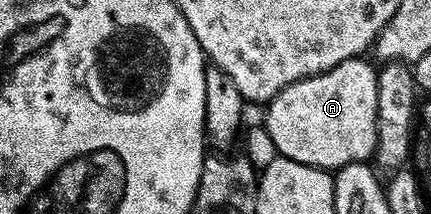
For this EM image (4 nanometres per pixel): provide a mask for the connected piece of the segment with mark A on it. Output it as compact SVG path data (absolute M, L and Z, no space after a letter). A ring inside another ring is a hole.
M364 57L347 59L320 75L299 79L282 89L282 93L278 93L266 104L265 111L268 112L264 115L262 126L275 145L277 156L325 169L339 169L351 163L363 163L375 156L378 141L377 68L371 67L366 60Z

